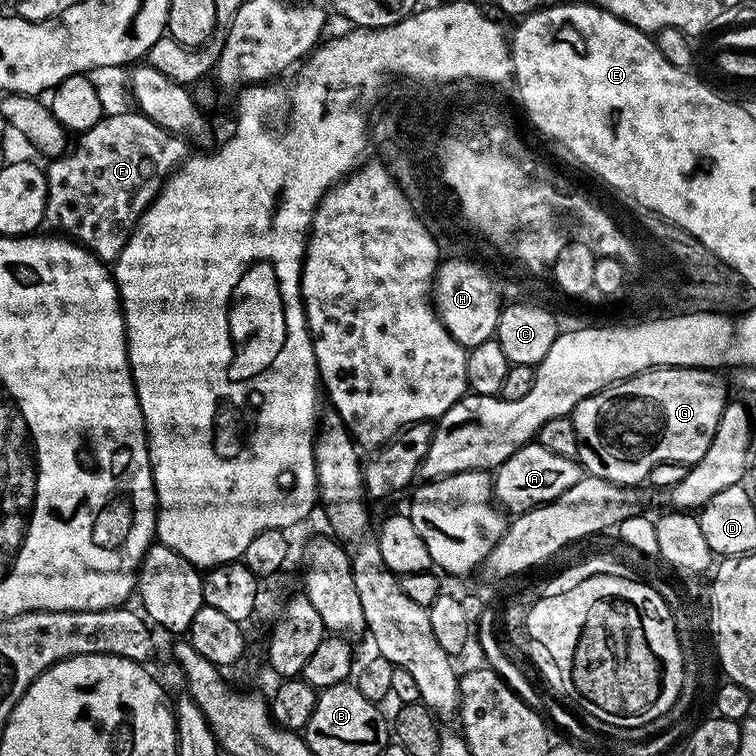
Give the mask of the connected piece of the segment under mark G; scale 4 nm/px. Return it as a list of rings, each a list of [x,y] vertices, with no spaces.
[[[654,368],[650,372],[640,372],[629,380],[620,380],[617,384],[611,384],[609,388],[604,388],[601,392],[594,393],[590,398],[578,402],[578,406],[572,411],[571,418],[574,422],[574,430],[578,430],[578,450],[580,451],[578,460],[582,465],[583,471],[587,475],[597,476],[615,484],[640,486],[647,481],[648,476],[654,470],[654,466],[658,466],[659,464],[691,466],[699,462],[706,454],[706,450],[718,430],[720,415],[726,403],[723,386],[716,384],[716,380],[712,376],[715,375],[712,375],[703,368]]]

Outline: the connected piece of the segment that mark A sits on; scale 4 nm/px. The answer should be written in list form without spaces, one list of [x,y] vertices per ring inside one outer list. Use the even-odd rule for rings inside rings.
[[[524,444],[502,462],[494,472],[494,496],[501,509],[512,514],[527,512],[530,508],[537,508],[540,504],[548,504],[562,495],[574,482],[578,482],[582,475],[582,468],[573,458],[562,458],[562,454],[553,454],[546,450],[546,446]]]

